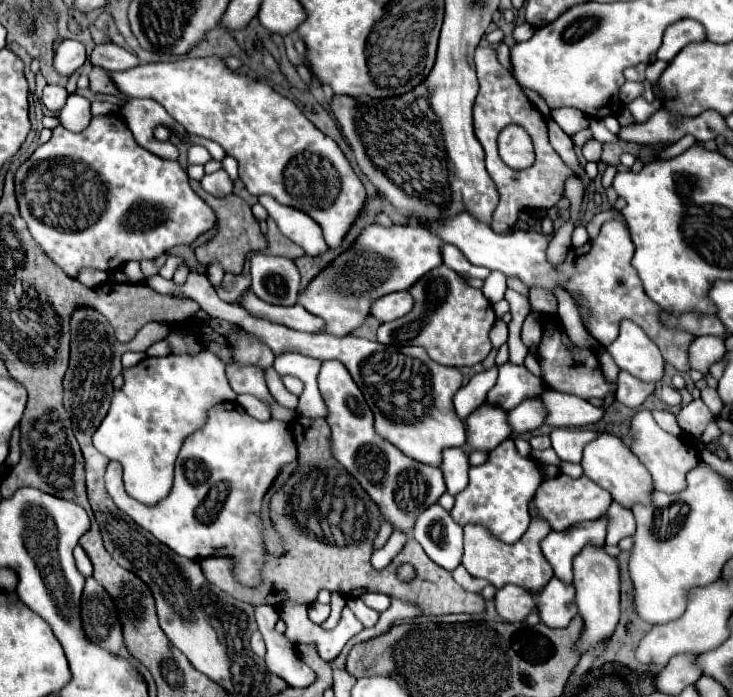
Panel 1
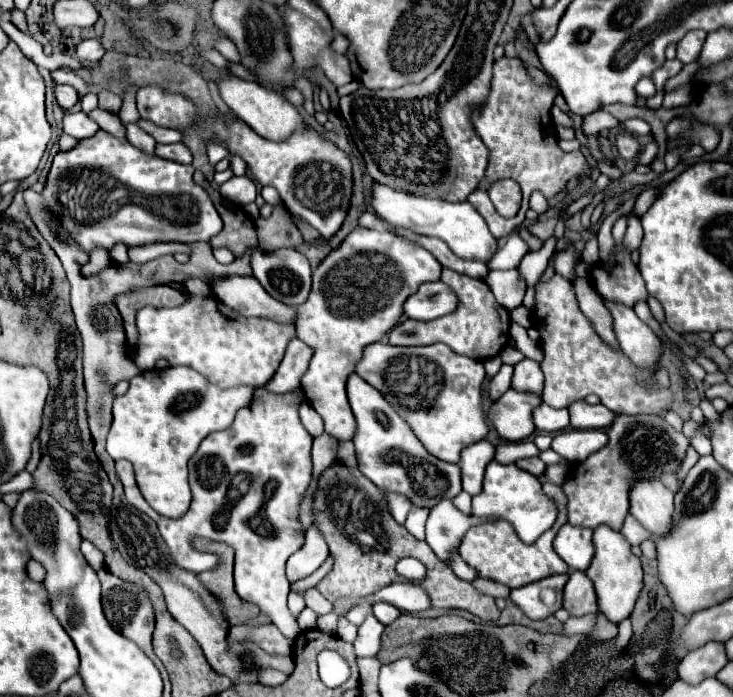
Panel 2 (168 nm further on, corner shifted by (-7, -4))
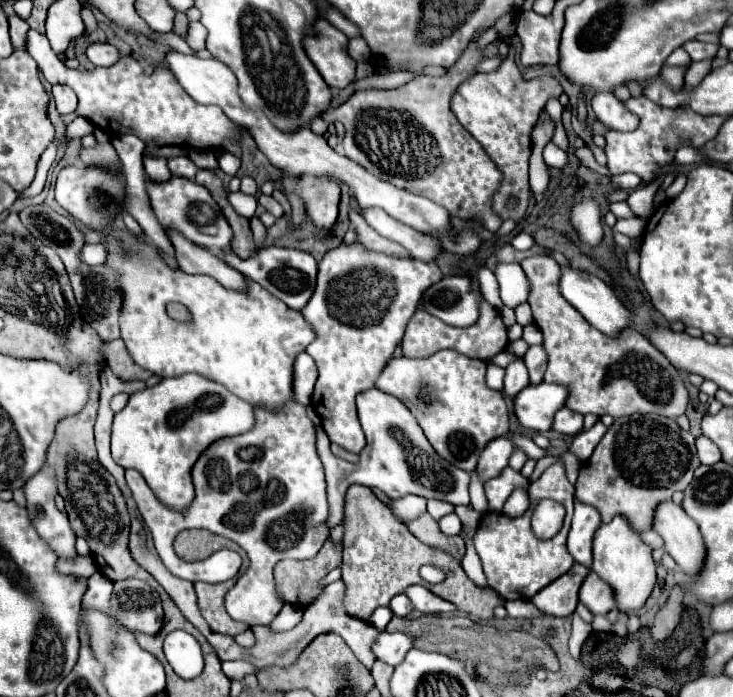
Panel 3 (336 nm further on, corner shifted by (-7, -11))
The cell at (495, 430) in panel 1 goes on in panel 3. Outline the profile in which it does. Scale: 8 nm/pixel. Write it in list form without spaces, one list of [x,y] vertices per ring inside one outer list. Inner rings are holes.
[[[539,383],[527,385],[513,401],[513,411],[523,429],[545,433],[551,427],[553,415],[565,403],[565,387]]]

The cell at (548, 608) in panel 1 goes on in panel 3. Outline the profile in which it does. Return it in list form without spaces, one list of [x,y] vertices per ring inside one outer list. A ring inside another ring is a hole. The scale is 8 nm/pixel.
[[[593,571],[585,577],[579,589],[579,603],[583,603],[593,615],[605,615],[615,609],[613,591],[609,591],[609,585],[601,583],[601,579],[593,575]]]

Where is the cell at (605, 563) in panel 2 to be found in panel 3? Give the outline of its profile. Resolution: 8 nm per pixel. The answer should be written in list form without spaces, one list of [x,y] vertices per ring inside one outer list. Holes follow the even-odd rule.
[[[615,517],[611,523],[605,523],[597,529],[593,539],[591,571],[595,571],[599,579],[603,579],[613,589],[617,609],[627,615],[639,611],[645,605],[655,585],[655,561],[651,559],[651,549],[639,539],[639,535],[623,517]]]

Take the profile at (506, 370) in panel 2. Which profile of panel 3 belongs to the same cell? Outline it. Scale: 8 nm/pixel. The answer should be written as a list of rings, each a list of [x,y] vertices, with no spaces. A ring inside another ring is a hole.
[[[517,359],[517,363],[511,363],[507,367],[507,375],[505,375],[505,385],[503,385],[503,393],[509,397],[515,397],[521,389],[525,389],[529,385],[529,375],[525,371],[525,363],[523,359]]]

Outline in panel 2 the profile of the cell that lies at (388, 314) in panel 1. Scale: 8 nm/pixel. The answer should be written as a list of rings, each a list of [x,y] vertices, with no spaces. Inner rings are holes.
[[[441,280],[425,282],[405,302],[405,316],[413,320],[435,320],[447,316],[449,312],[455,312],[455,308],[457,308],[457,294],[447,284],[443,284]]]

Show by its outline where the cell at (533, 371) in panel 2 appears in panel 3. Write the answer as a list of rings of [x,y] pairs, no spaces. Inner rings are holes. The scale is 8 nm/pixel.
[[[541,345],[539,347],[529,347],[529,351],[525,353],[523,357],[525,365],[527,365],[527,371],[529,371],[529,383],[535,385],[535,383],[541,383],[543,381],[543,373],[545,373],[545,351],[541,351]]]

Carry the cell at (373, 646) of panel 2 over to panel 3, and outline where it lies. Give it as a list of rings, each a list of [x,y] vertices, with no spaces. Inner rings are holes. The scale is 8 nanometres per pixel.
[[[381,631],[371,645],[371,651],[375,653],[375,657],[379,661],[387,661],[389,665],[397,665],[397,663],[401,663],[401,659],[405,659],[407,651],[413,647],[411,641],[413,639],[405,633]]]

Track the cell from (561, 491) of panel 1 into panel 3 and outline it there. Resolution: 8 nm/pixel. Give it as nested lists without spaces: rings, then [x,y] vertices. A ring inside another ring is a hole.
[[[661,415],[619,417],[581,467],[575,483],[575,499],[595,507],[603,523],[621,515],[629,521],[633,531],[641,533],[651,529],[657,503],[671,499],[675,491],[683,491],[699,465],[695,437],[679,429],[673,419]]]

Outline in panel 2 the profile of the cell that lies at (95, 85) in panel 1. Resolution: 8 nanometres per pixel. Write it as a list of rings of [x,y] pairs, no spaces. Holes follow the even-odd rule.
[[[103,90],[103,92],[99,92],[99,108],[101,110],[107,110],[107,112],[119,112],[119,108],[121,108],[121,96],[117,96],[117,94],[113,94],[113,92],[109,92],[109,90]]]

